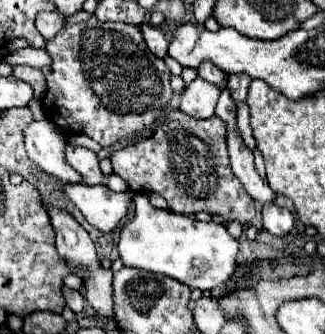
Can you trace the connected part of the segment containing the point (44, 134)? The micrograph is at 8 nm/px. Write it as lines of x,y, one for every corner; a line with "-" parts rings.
42,119
28,123
24,127
24,139
26,151
38,167
62,179
64,183
82,183
82,175
72,169
64,159
66,139
52,121

